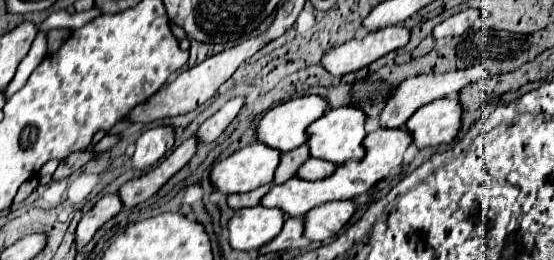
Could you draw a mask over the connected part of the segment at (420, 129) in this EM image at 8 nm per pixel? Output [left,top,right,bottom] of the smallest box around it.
[406,97,462,149]

